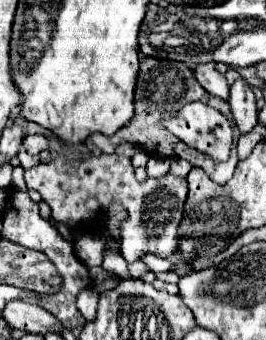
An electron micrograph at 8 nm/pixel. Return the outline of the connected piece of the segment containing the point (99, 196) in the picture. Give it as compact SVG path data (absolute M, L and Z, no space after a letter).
M101 154L81 160L57 156L49 162L41 162L25 170L25 184L27 188L37 190L49 204L53 220L69 228L83 226L89 230L89 224L105 214L111 204L121 204L127 210L127 218L119 224L119 250L127 264L133 264L147 254L169 258L179 252L179 222L183 220L183 206L187 198L185 178L167 174L163 178L147 178L145 182L137 182L131 160L127 156Z

